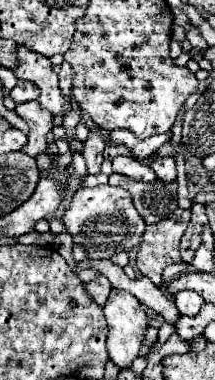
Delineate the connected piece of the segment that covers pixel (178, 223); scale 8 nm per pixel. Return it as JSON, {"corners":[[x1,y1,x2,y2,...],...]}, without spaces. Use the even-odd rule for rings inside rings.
{"corners":[[176,209,168,219,158,221,154,225,146,225,136,263,138,271,146,275,152,283,162,283,162,271,168,265,182,263,178,245,180,237,186,231,190,221,188,209]]}

